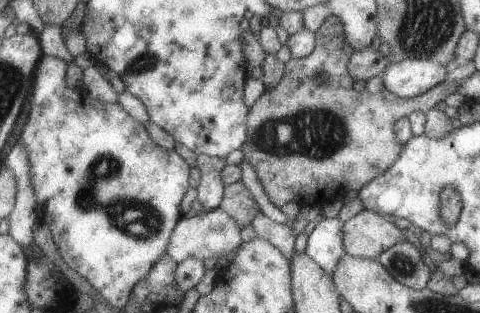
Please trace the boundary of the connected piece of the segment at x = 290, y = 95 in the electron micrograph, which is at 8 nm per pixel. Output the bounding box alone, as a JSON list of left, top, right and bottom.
[240,16,457,208]

